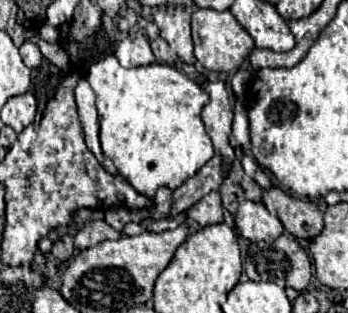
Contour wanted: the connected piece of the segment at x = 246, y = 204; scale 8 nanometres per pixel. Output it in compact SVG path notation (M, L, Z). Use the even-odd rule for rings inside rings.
M252 200L240 202L236 212L236 228L244 238L252 242L258 240L274 242L284 232L282 222L276 216L272 216L262 202L252 202Z

